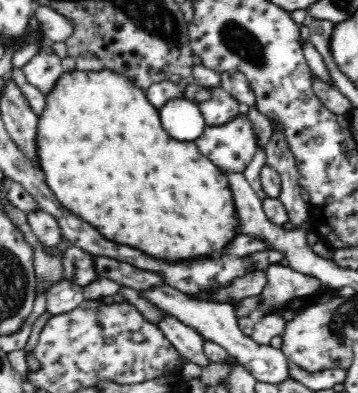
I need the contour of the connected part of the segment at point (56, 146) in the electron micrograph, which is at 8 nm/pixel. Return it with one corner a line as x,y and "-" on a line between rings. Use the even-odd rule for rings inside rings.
104,68
100,71
80,71
72,70
64,72
54,84
52,91
45,95
45,106
42,115
39,115
36,134
36,153
38,153
39,169
43,171
45,183
56,195
59,202
74,215
78,215
84,221
92,223
106,239
126,243
130,247
142,249
144,253
158,257
158,259
168,259
170,261
182,261
182,259
192,259
198,255
214,255
214,253
224,253
225,247
237,235
238,218
236,218
236,206
232,196
229,182
224,173
210,159
202,155
195,142
184,142
170,137
170,134
162,128
160,112
154,104
148,101
142,88
136,87
126,76

